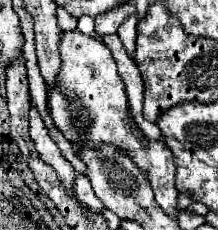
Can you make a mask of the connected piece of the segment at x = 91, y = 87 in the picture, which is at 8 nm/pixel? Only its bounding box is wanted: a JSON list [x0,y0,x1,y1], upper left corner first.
[46,31,178,213]

